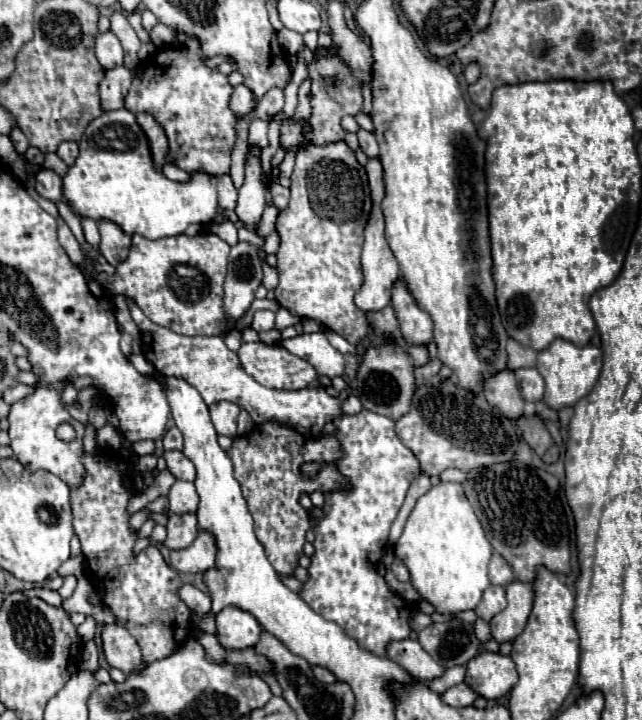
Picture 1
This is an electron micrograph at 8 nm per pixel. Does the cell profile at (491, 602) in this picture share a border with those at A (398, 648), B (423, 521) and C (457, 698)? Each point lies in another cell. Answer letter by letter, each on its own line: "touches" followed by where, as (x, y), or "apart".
A: apart
B: touches (482, 597)
C: apart

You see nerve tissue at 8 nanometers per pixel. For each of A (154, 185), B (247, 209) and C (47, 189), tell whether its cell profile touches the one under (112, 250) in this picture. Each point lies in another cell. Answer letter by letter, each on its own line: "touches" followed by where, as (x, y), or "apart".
A: touches (116, 224)
B: apart
C: apart

